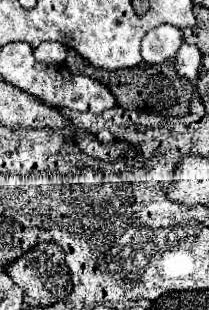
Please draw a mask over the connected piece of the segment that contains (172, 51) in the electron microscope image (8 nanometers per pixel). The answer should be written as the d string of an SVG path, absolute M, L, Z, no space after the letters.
M158 25L142 37L142 59L146 63L164 63L174 57L182 45L182 31L174 25Z

